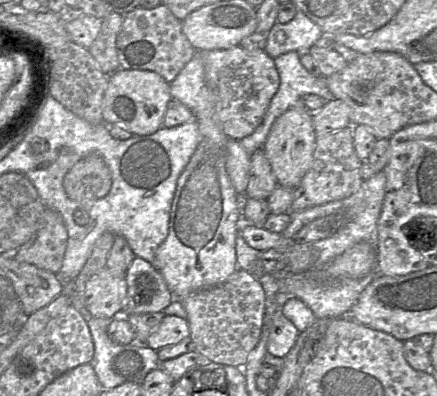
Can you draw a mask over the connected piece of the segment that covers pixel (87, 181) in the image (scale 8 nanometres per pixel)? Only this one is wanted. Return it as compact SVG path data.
M90 154L76 162L66 173L63 187L72 200L97 200L112 186L111 172L103 158Z

